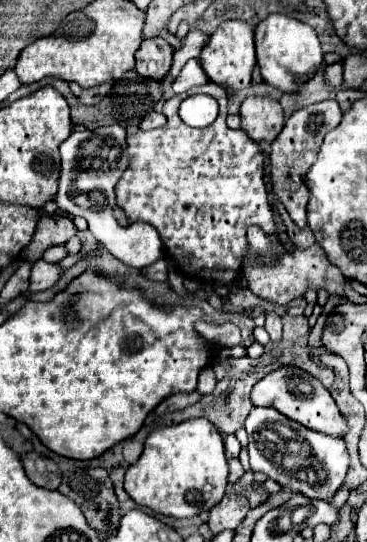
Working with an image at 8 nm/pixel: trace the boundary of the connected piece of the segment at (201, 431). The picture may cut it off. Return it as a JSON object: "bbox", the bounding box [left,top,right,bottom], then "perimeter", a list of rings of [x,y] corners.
{"bbox":[125,419,229,519],"perimeter":[[[189,419],[179,425],[159,427],[151,431],[151,435],[145,441],[143,455],[125,473],[125,491],[137,505],[149,507],[155,513],[189,519],[203,511],[211,511],[223,499],[227,487],[227,475],[229,475],[227,457],[217,427],[207,419]]]}

